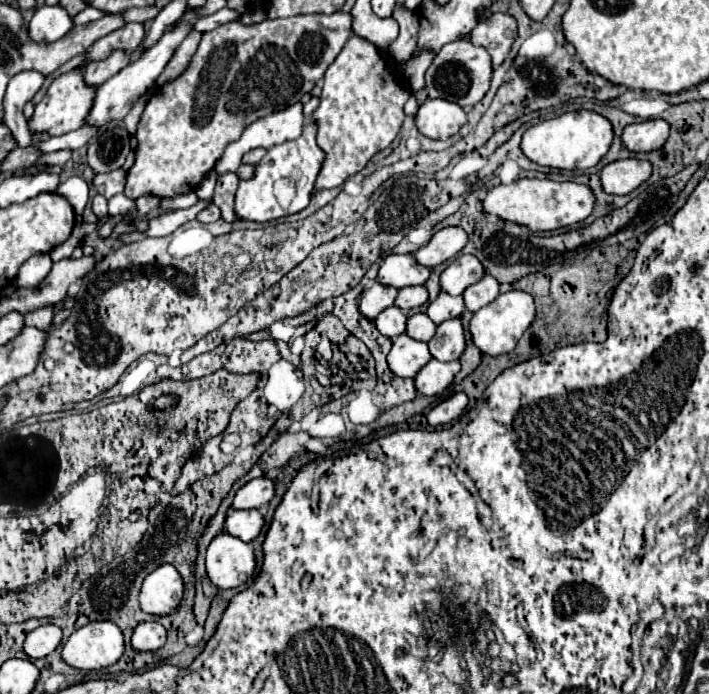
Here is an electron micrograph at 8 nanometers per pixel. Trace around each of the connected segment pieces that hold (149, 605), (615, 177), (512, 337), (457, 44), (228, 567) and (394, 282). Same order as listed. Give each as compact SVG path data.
M173 564L153 570L141 588L141 608L147 614L167 616L183 600L183 578Z
M617 160L601 170L601 184L607 194L629 194L651 176L649 160Z
M509 290L497 296L497 300L493 300L491 304L487 304L485 308L477 310L469 322L469 330L473 336L475 346L489 356L499 356L499 354L507 354L511 352L519 338L523 336L523 332L531 326L535 318L535 304L533 304L533 296L523 292L523 290Z
M455 40L445 44L439 54L435 56L433 64L425 72L425 90L429 92L429 98L443 98L449 102L459 104L461 108L475 106L485 92L489 90L491 82L491 56L485 48L471 44L469 40Z
M227 532L217 534L207 548L207 576L221 588L239 588L255 572L253 546L229 536Z
M389 254L383 260L383 266L379 268L377 280L385 286L393 288L405 288L405 286L417 286L425 284L431 274L431 268L421 266L413 254Z

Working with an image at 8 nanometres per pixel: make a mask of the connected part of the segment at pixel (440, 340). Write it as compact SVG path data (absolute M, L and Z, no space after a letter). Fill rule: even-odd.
M451 318L437 326L435 336L429 340L429 350L433 358L441 362L459 360L465 352L465 330L459 318Z

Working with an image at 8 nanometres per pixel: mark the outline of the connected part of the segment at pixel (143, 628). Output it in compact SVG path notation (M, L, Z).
M141 622L137 624L131 644L135 650L153 652L159 650L167 640L167 630L159 622Z

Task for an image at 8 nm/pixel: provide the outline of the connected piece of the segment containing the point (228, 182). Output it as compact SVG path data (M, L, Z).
M225 174L217 180L215 186L215 196L213 196L213 204L219 206L221 210L221 218L225 222L237 222L239 216L233 210L233 200L235 200L235 192L237 192L237 184L239 178L237 174Z

